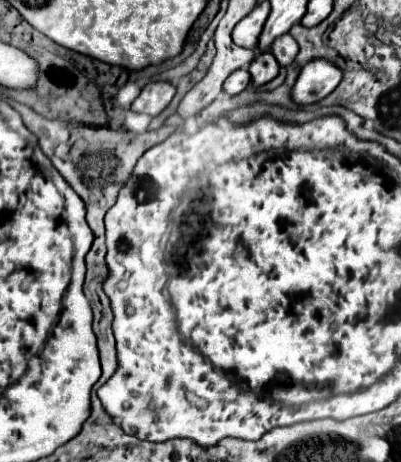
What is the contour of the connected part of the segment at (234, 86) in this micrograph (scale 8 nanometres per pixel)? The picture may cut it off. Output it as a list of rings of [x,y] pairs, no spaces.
[[[236,70],[236,72],[232,72],[232,74],[226,78],[222,90],[224,90],[226,94],[234,96],[234,94],[240,94],[248,84],[250,84],[250,74],[248,74],[246,70]]]

